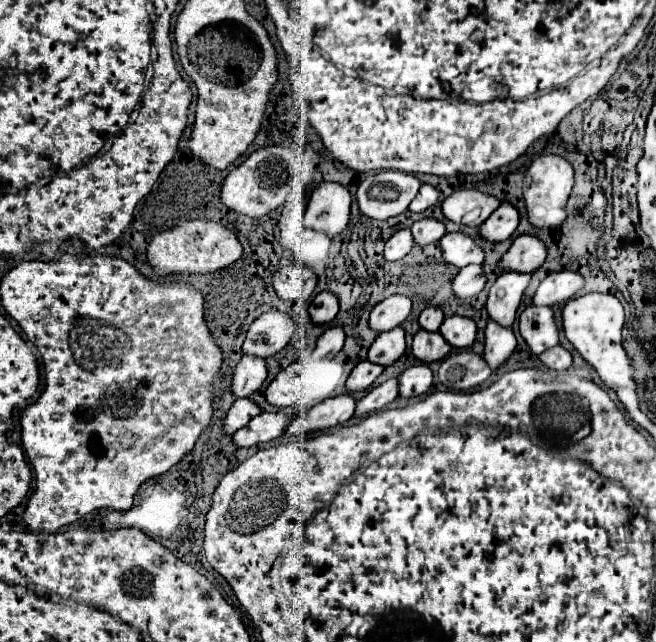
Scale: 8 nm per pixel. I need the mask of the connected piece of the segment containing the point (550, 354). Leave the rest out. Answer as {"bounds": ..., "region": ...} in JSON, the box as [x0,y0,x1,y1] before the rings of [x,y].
{"bounds":[539,346,573,372],"region":[[[553,346],[553,348],[545,350],[545,352],[539,356],[539,360],[541,360],[547,368],[557,370],[557,372],[565,372],[565,370],[569,370],[571,364],[573,364],[571,354],[569,354],[563,346]]]}

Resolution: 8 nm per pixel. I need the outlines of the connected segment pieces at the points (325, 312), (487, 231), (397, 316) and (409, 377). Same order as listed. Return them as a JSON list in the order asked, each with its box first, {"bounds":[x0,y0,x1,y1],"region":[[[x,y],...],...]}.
[{"bounds":[309,292,339,326],"region":[[[319,292],[309,306],[309,316],[313,324],[321,326],[329,324],[335,318],[337,310],[339,310],[339,300],[331,292]]]},{"bounds":[479,202,519,242],"region":[[[503,202],[491,216],[479,226],[479,236],[489,242],[503,242],[511,238],[511,234],[517,230],[519,224],[519,212],[509,204]]]},{"bounds":[369,296,411,334],"region":[[[389,296],[383,302],[379,302],[371,314],[369,314],[369,328],[375,330],[377,334],[393,330],[401,326],[401,322],[409,316],[411,312],[411,300],[407,296]]]},{"bounds":[399,364,433,398],"region":[[[427,364],[411,366],[399,376],[399,396],[401,398],[413,398],[429,392],[433,382],[433,372]]]}]

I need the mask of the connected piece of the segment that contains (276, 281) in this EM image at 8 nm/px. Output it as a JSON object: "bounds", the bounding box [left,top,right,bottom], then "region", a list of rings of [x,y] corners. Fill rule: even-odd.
{"bounds":[273,264,317,300],"region":[[[289,264],[283,266],[275,278],[273,278],[273,288],[281,300],[309,300],[317,284],[317,276],[299,264]]]}

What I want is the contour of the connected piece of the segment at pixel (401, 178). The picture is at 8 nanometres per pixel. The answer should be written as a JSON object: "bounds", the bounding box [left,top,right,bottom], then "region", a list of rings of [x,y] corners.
{"bounds":[355,170,421,220],"region":[[[385,170],[369,174],[359,184],[355,200],[361,214],[375,220],[387,220],[407,210],[419,192],[419,186],[421,182],[411,174]]]}

